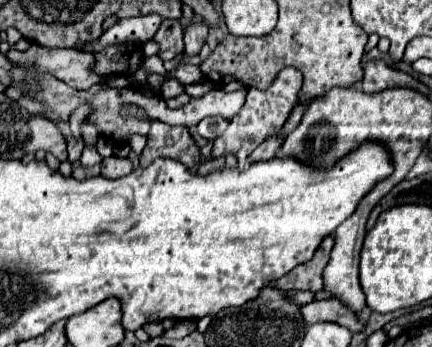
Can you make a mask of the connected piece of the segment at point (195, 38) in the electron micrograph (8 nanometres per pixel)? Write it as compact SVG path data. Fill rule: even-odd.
M191 21L191 25L185 29L185 53L195 55L201 51L207 39L209 25L205 21Z

